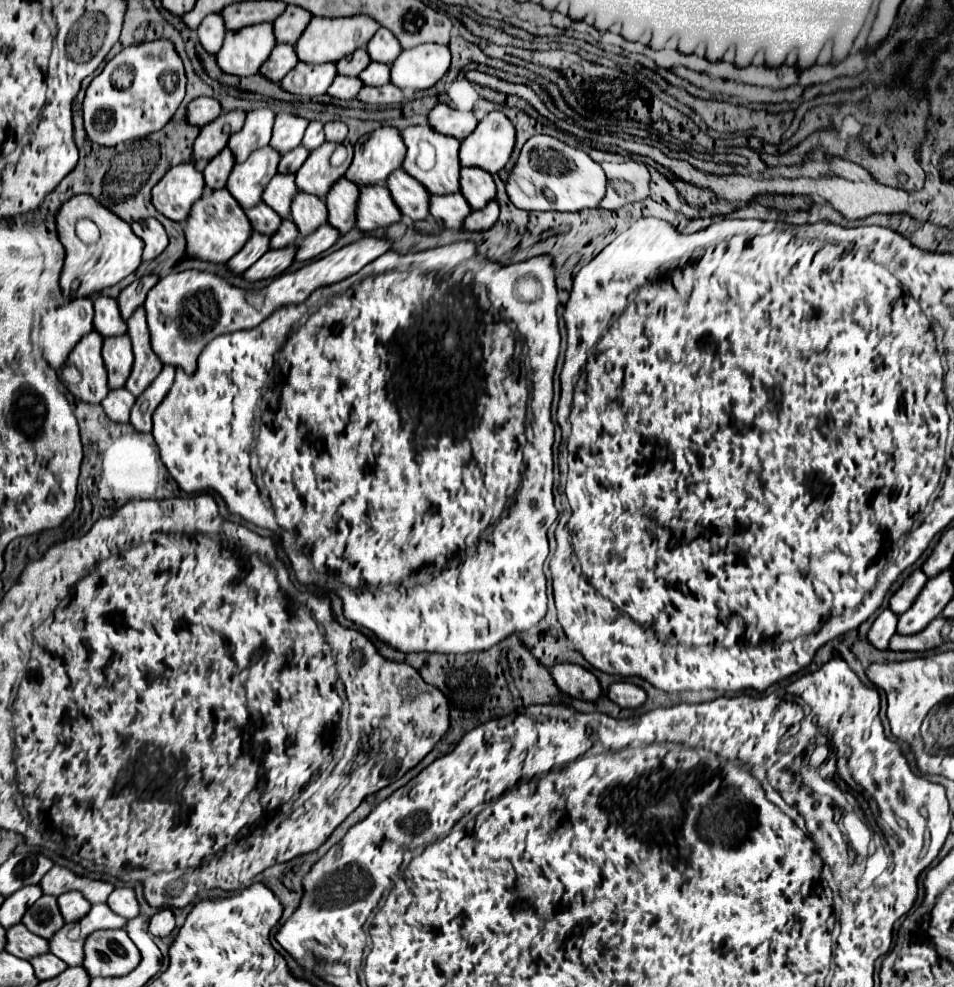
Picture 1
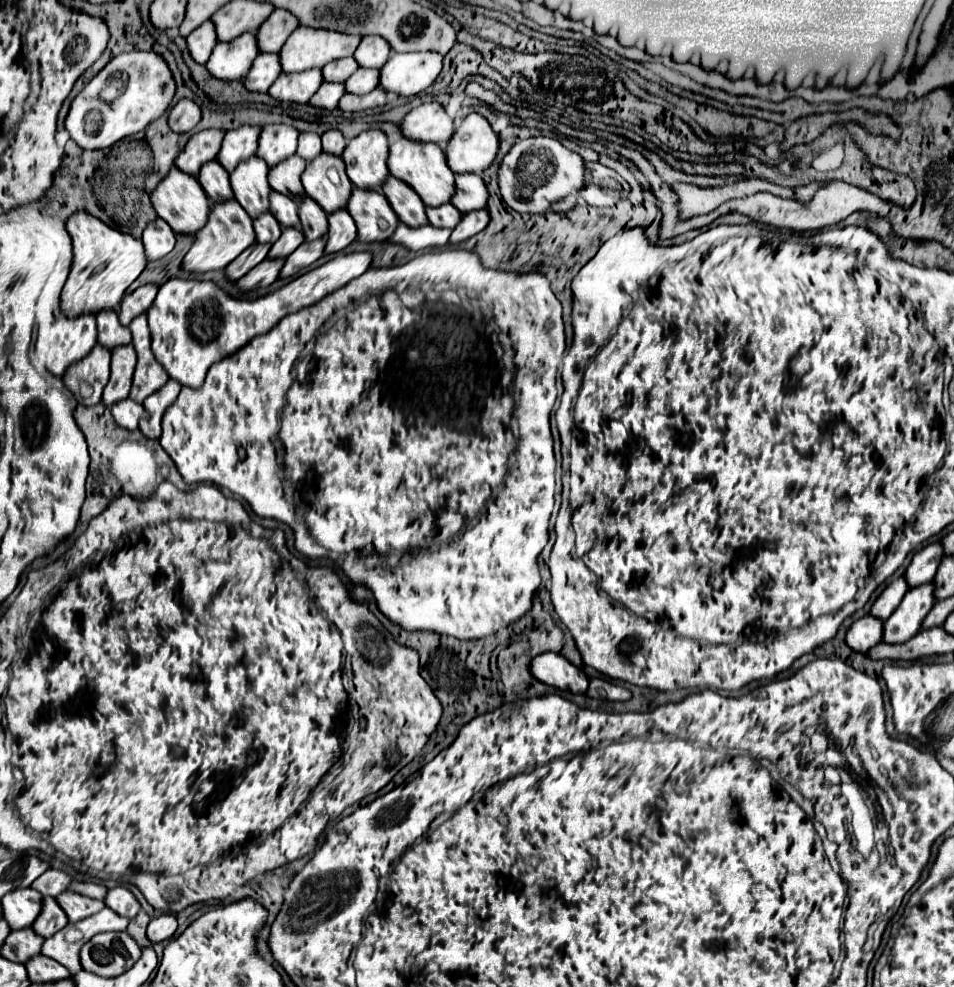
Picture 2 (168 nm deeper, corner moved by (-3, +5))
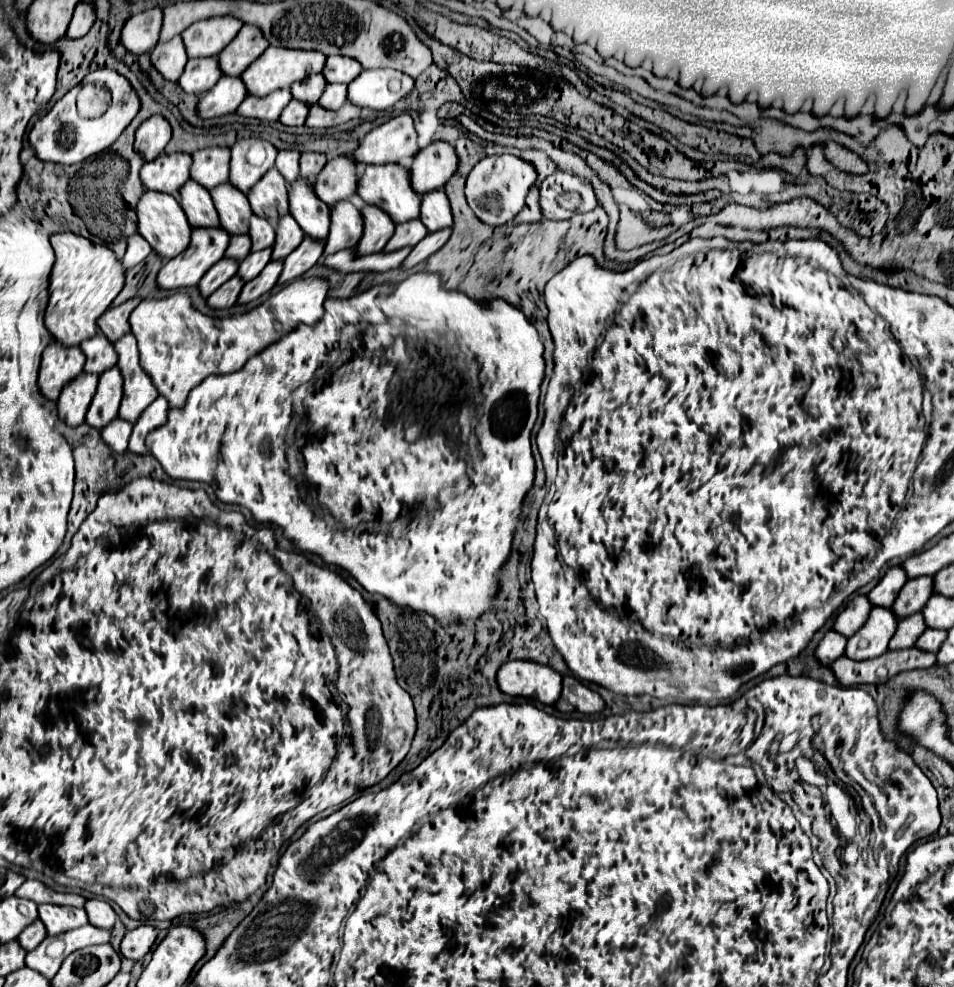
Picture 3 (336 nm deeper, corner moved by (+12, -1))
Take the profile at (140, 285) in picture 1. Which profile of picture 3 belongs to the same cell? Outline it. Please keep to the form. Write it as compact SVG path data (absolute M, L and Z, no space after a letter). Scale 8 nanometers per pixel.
M140 297L128 299L126 303L122 303L122 305L118 305L118 307L108 309L108 311L100 317L98 327L100 327L100 331L108 337L108 341L112 341L112 343L114 343L116 339L120 339L120 335L124 335L124 333L128 333L128 331L130 331L128 317L130 317L130 313L136 309L136 305L138 305L140 301L142 301Z

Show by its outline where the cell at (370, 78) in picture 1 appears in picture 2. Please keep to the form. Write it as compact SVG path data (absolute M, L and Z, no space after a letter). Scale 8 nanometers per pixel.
M357 69L345 81L347 93L355 93L355 95L371 93L377 85L379 85L379 69Z

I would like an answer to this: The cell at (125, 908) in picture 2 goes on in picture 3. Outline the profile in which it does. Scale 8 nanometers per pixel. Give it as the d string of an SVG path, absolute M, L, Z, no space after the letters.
M88 899L86 905L84 905L84 909L86 909L88 919L90 919L92 925L104 927L104 929L112 929L112 927L114 927L116 913L114 913L114 909L110 907L108 901L102 901L102 899Z

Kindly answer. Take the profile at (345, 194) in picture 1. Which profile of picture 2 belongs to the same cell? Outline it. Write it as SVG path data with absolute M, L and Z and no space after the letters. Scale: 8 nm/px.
M345 209L329 215L329 233L327 233L327 241L325 241L325 253L337 253L341 249L345 249L357 235L357 227L355 221L349 217L349 213Z

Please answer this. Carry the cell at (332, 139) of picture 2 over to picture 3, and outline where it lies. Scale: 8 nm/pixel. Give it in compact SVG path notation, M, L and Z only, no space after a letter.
M302 153L300 157L300 177L306 179L316 179L316 175L322 171L326 165L326 155L324 153Z

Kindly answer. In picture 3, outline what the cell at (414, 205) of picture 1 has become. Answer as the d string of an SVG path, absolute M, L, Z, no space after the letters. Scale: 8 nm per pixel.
M366 203L362 209L362 215L364 215L364 239L360 239L360 243L356 245L356 253L358 255L378 253L392 239L392 235L396 231L396 223L378 205Z

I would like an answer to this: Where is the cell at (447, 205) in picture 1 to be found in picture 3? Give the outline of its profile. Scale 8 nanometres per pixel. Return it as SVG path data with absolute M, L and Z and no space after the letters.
M412 219L406 223L400 223L396 227L396 235L388 241L388 247L384 247L384 251L394 251L394 249L402 249L408 245L416 245L420 243L424 237L428 235L426 225L420 219Z

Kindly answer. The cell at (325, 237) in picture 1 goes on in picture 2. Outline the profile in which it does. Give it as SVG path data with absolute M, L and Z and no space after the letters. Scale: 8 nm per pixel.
M317 239L313 243L303 243L299 245L287 259L285 259L285 265L281 269L281 279L285 277L293 277L297 275L301 269L309 267L311 263L315 263L321 255L323 255L323 245L325 245L325 239Z

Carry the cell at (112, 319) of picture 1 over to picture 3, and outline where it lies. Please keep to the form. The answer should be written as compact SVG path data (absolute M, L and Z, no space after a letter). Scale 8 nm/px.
M96 333L94 337L80 343L80 349L86 355L86 367L88 373L104 373L108 367L114 367L118 361L118 355L114 351L114 345L104 337L104 333Z

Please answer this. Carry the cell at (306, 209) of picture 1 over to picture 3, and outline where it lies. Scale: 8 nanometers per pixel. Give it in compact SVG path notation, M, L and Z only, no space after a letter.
M286 215L284 219L280 219L276 227L276 243L274 243L272 259L286 259L302 243L302 239L304 239L304 231L300 229L300 225L292 215Z

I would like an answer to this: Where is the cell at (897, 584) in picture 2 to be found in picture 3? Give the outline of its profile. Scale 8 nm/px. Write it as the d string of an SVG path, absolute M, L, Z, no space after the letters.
M856 595L856 597L848 603L848 607L838 615L834 629L840 631L842 635L852 637L852 635L868 621L868 615L870 615L872 607L874 607L874 605L870 603L870 599L868 599L866 595Z

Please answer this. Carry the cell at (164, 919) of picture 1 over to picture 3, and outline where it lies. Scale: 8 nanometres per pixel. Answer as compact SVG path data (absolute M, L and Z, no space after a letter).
M140 925L138 929L132 929L126 933L126 937L122 939L120 951L124 957L138 961L150 951L154 941L156 941L156 929L152 925Z

